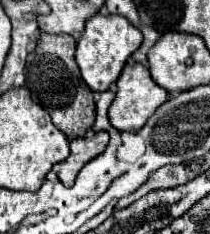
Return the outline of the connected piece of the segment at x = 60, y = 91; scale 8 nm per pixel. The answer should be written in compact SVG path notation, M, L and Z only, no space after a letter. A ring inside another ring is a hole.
M43 34L41 40L37 42L35 50L27 58L27 82L25 84L31 90L31 98L51 114L53 124L63 134L67 134L69 138L85 136L85 132L93 126L93 122L95 122L93 90L83 82L79 66L75 62L75 40L73 40L73 36L69 36L69 34Z

